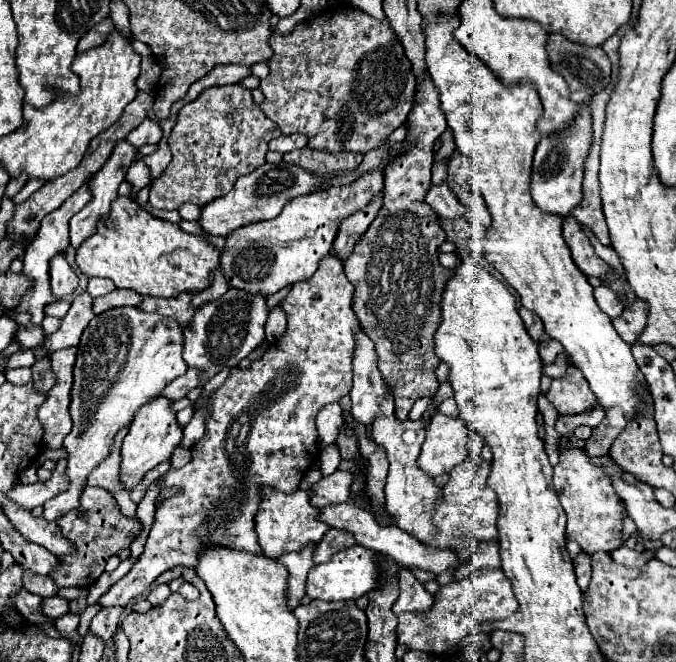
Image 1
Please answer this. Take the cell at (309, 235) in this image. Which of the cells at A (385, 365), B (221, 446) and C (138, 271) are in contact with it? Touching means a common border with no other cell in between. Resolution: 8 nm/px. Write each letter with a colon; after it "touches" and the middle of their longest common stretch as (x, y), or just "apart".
A: touches (383, 180)
B: touches (314, 271)
C: touches (219, 259)

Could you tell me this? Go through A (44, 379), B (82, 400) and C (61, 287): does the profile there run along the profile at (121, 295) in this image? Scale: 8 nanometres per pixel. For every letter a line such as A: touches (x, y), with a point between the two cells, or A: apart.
A: apart
B: touches (117, 307)
C: apart

